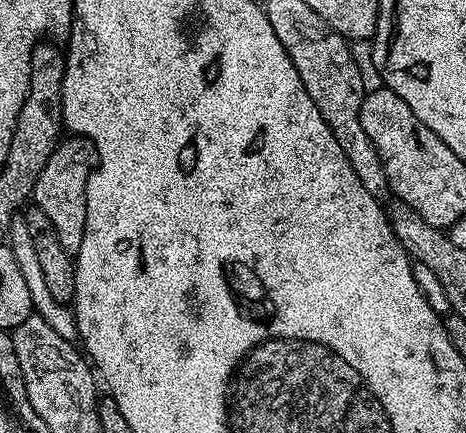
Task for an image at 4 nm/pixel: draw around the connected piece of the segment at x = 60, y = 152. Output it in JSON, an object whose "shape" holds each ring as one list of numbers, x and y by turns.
{"shape":[[70,134,59,139,44,170,40,170,40,178,36,178,33,203,40,210,44,210,60,246,64,246,64,250,71,254,77,254,80,242,84,242,84,226,88,218,86,187,97,162,98,151,93,142,87,136]]}

